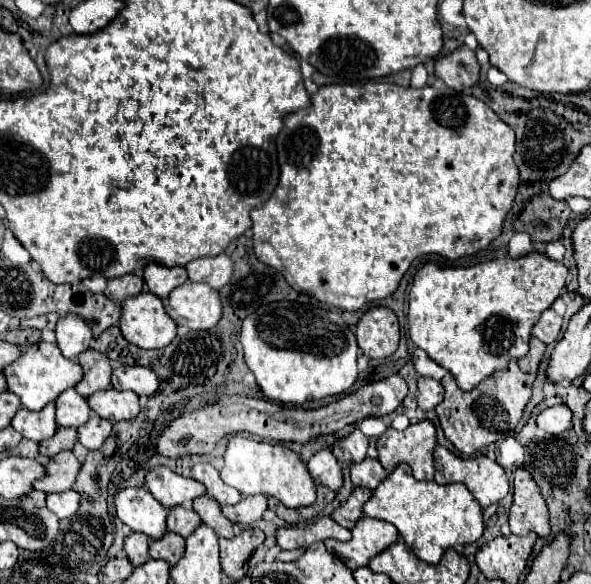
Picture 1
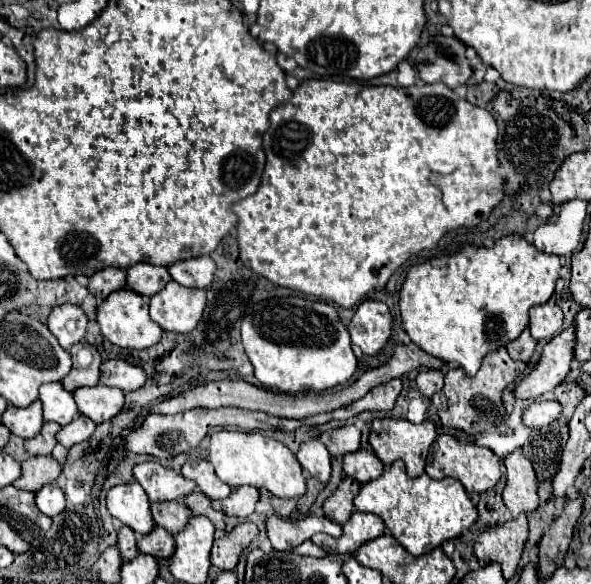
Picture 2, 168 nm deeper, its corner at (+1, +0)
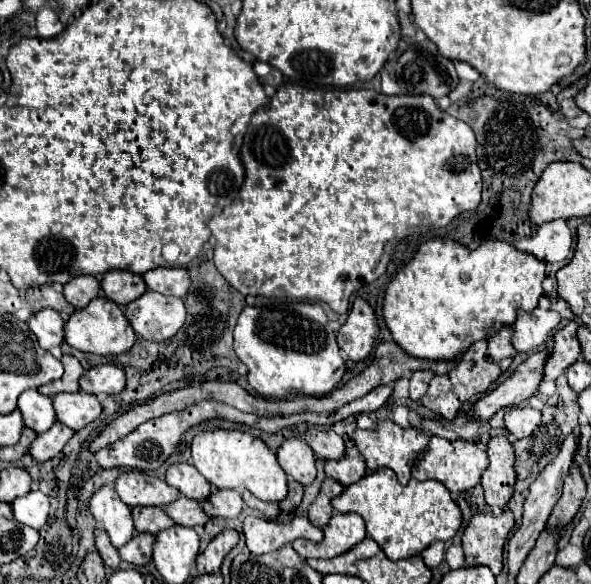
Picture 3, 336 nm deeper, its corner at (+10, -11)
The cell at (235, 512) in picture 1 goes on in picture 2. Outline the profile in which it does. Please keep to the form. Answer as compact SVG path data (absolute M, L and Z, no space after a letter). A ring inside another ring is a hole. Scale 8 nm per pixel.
M242 486L234 488L226 500L216 500L216 506L220 506L220 510L226 516L246 518L254 512L256 502L258 502L258 490L252 486Z

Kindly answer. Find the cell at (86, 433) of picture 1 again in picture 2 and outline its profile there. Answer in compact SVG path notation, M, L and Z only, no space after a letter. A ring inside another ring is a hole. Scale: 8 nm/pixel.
M78 414L70 424L62 426L58 430L58 444L62 444L64 448L72 448L74 444L86 442L94 430L96 430L96 424L92 420L88 420L86 416Z

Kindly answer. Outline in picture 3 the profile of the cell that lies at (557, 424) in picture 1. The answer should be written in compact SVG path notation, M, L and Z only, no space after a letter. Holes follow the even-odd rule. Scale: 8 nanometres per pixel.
M515 407L505 415L505 427L517 439L531 435L539 423L541 423L541 413L531 407Z

